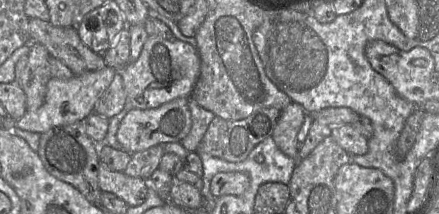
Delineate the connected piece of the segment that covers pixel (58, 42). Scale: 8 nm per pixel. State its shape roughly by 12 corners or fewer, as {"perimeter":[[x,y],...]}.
{"perimeter":[[29,19],[31,41],[74,75],[106,67],[77,28]]}

